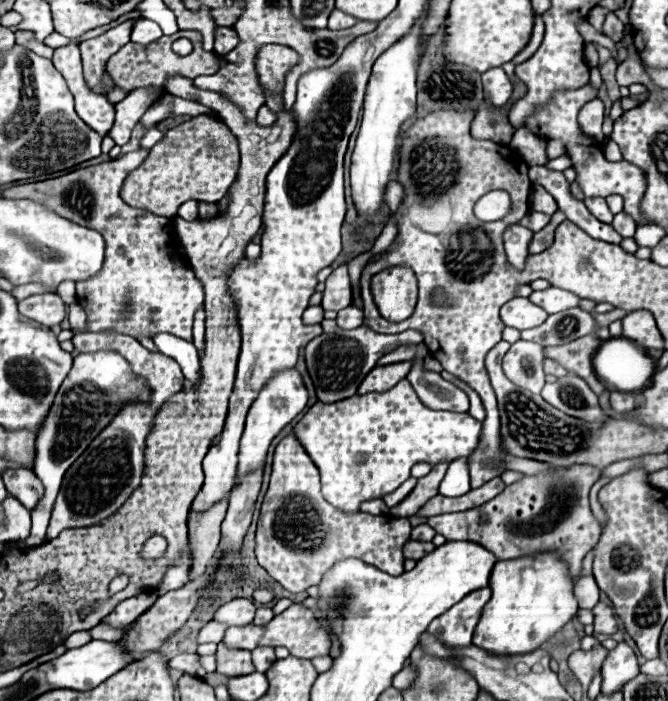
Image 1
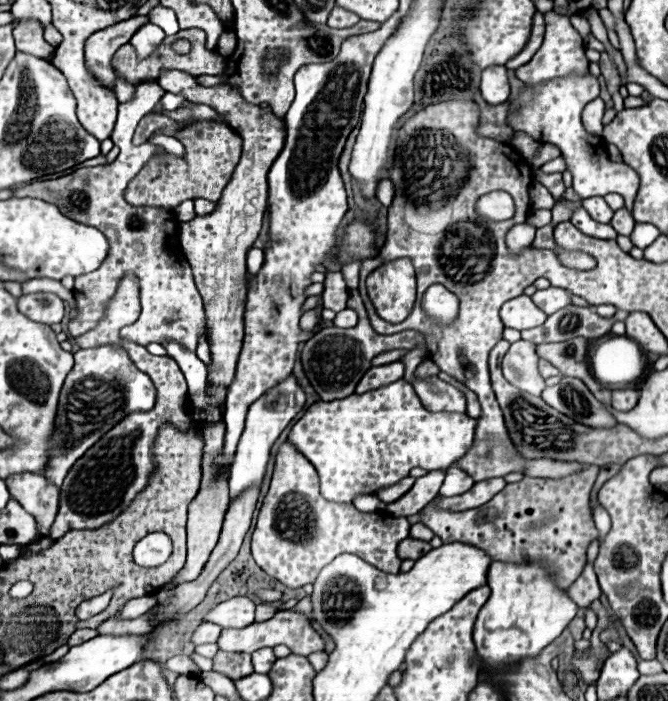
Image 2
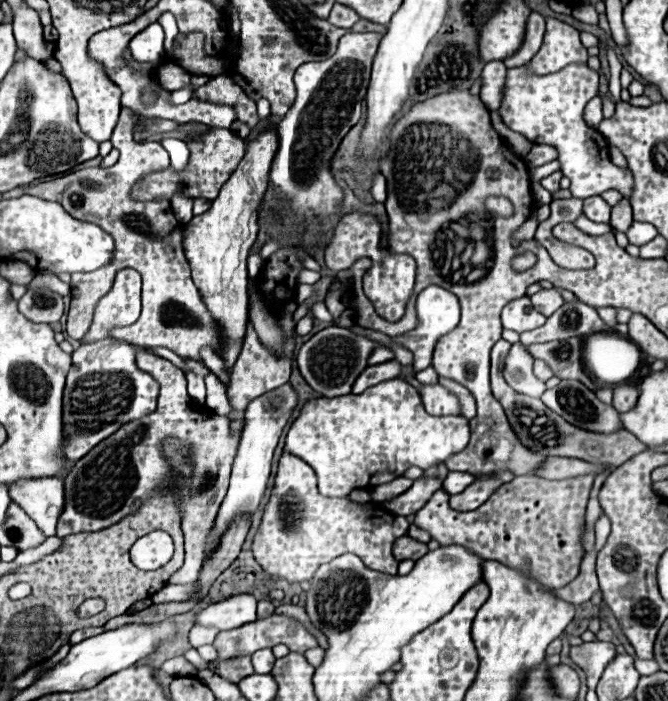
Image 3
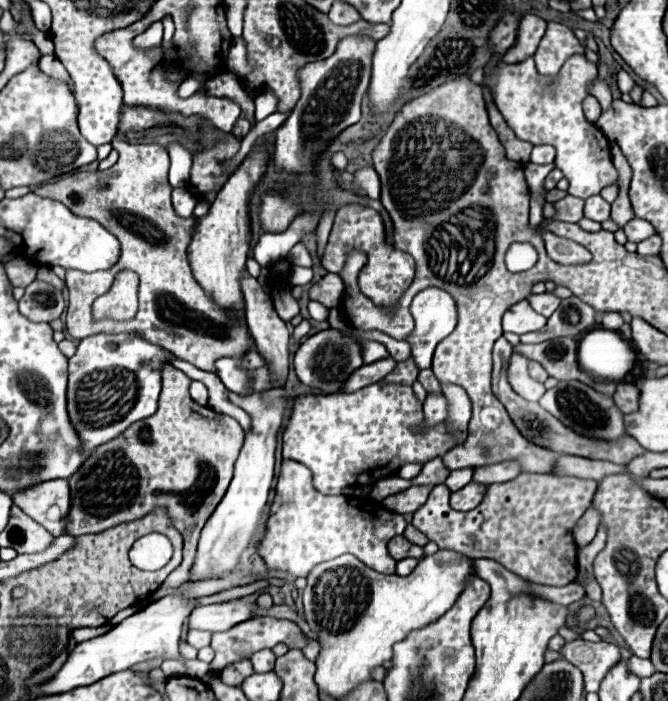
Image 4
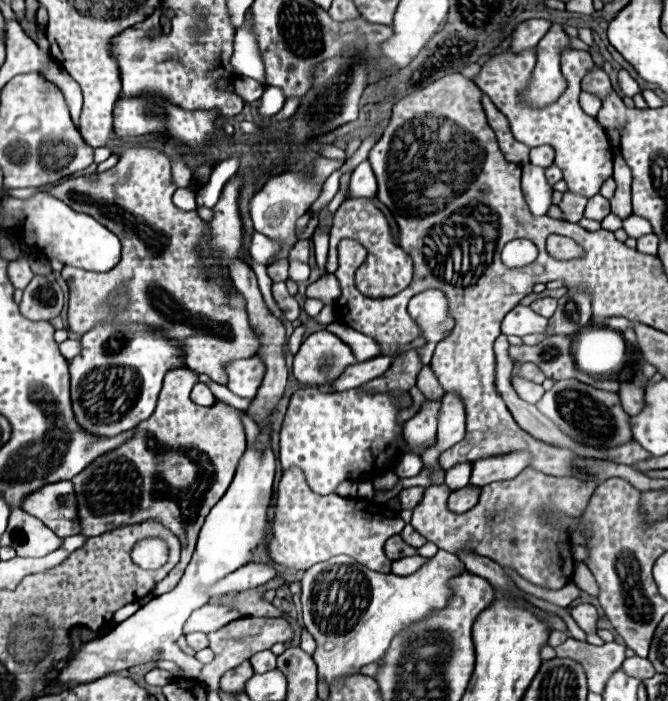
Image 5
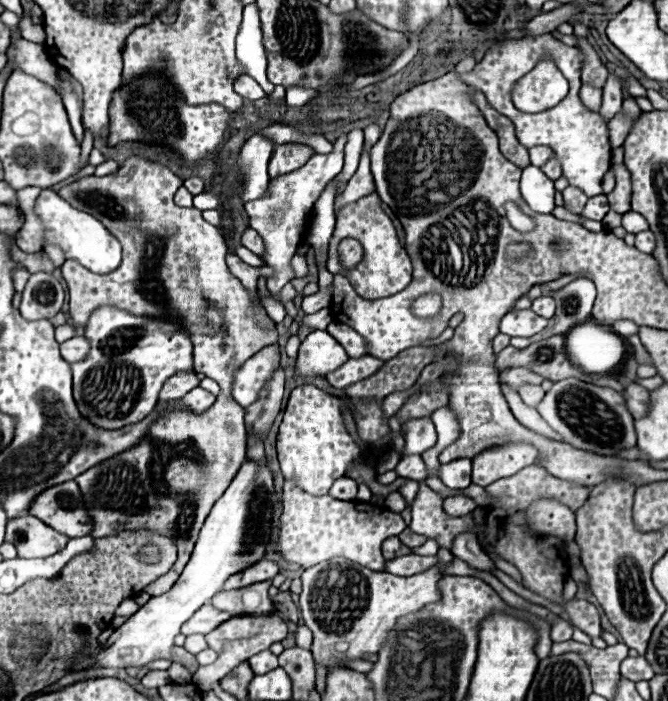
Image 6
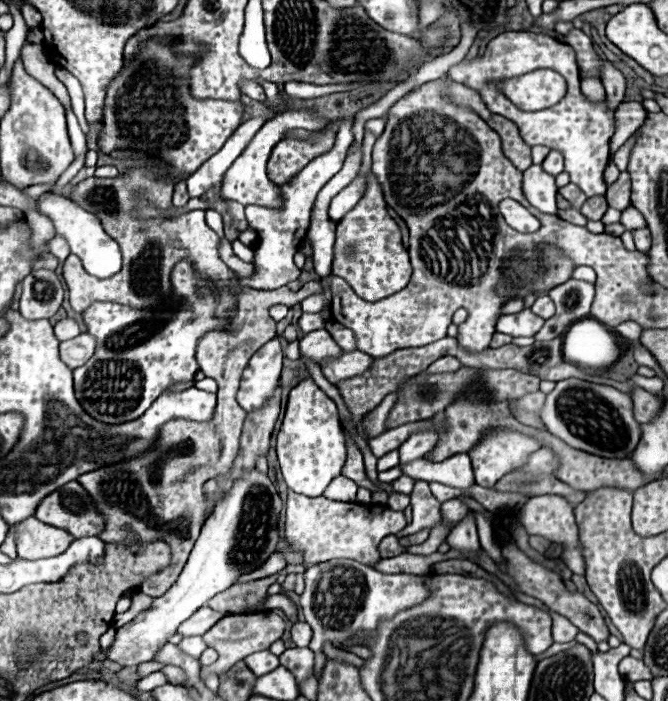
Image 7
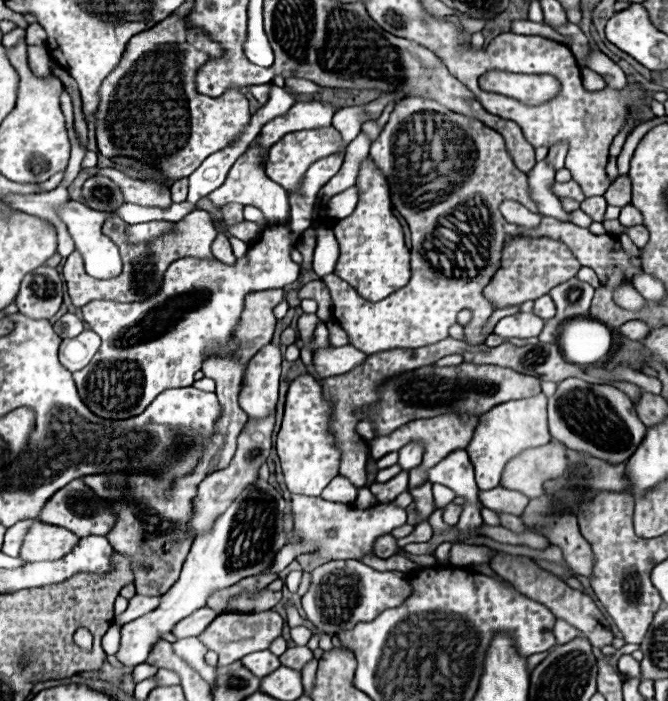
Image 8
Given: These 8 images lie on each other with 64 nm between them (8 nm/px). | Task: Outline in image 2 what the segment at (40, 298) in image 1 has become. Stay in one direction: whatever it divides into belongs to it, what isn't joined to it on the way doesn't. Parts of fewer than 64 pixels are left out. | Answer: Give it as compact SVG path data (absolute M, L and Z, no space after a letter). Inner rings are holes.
M52 292L24 294L18 298L18 310L34 322L40 324L58 324L64 316L62 300Z

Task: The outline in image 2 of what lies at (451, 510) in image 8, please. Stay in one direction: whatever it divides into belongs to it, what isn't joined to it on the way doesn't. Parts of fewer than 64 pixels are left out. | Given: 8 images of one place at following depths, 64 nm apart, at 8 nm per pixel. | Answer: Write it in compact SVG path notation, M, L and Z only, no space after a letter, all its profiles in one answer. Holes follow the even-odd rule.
M490 478L490 480L484 480L484 482L476 482L468 492L464 492L460 496L440 498L438 500L438 506L444 508L444 510L452 510L452 512L472 510L472 508L478 508L478 506L486 504L504 486L506 486L504 478Z

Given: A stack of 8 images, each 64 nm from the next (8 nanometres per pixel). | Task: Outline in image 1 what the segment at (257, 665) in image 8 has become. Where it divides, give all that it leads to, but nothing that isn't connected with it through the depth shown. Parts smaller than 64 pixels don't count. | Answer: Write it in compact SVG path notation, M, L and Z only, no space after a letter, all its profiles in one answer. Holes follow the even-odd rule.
M262 646L252 652L252 662L256 666L256 672L266 672L274 664L274 660L276 660L274 648L270 648L270 646Z

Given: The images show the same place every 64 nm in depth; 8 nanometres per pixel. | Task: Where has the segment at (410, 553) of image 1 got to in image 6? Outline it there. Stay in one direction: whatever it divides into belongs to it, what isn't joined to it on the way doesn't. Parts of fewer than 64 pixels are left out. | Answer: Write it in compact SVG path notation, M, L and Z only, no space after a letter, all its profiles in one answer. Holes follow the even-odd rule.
M392 536L392 538L386 538L382 542L382 554L384 554L386 560L392 560L392 558L398 558L398 556L410 554L410 548L402 546L402 542L396 536Z

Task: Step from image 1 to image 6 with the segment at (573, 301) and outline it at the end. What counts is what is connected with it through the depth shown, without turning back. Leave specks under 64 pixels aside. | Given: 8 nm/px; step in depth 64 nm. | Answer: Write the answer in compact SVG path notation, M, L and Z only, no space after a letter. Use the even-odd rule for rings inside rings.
M542 296L542 298L536 298L532 302L532 310L542 316L542 318L552 318L554 316L554 310L556 310L556 304L554 304L554 298L550 296Z

